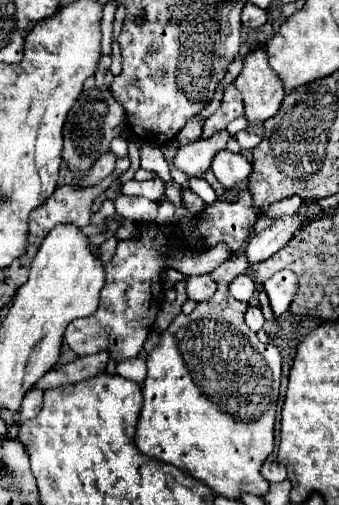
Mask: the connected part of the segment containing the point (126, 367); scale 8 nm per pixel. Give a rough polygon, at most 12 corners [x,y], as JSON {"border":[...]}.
{"border":[[133,357],[117,363],[117,375],[141,383],[145,361]]}

